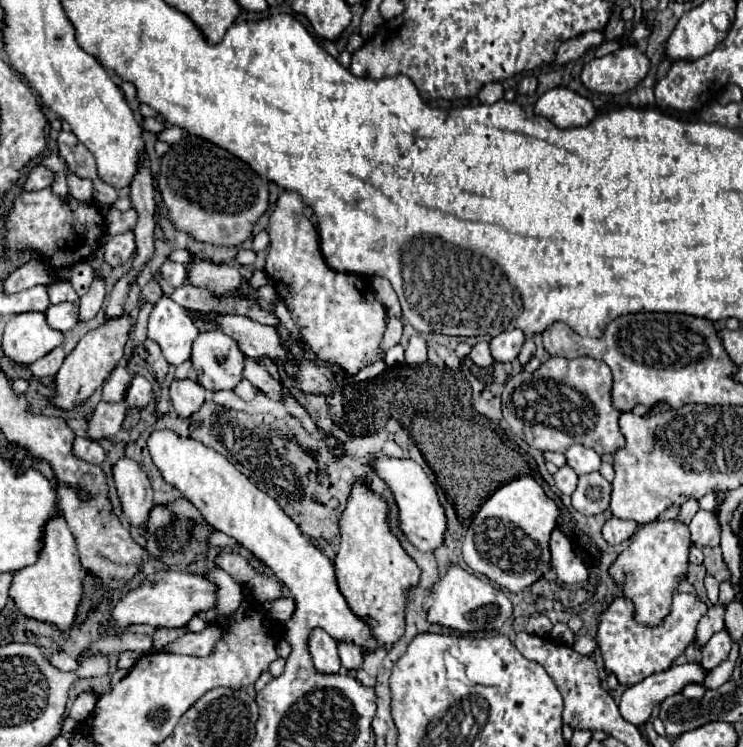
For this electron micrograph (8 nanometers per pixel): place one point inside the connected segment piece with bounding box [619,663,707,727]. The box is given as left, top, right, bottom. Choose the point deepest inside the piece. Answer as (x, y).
(638, 701)

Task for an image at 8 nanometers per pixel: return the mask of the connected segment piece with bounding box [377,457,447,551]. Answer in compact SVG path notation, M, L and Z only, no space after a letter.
M379 457L377 459L377 473L387 481L387 485L395 493L395 501L399 505L399 523L407 539L419 549L419 551L435 551L445 541L447 531L447 517L445 509L439 503L437 491L433 481L425 475L423 467L411 459L391 459L391 457Z

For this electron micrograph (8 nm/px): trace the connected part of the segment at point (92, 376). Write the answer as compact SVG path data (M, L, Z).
M123 315L119 319L105 321L101 327L89 331L77 343L77 347L65 357L63 367L55 375L55 387L53 387L53 395L49 397L49 405L59 407L59 409L75 409L75 407L83 405L95 393L95 389L99 389L103 385L109 371L123 357L129 327L131 327L131 321L127 315Z

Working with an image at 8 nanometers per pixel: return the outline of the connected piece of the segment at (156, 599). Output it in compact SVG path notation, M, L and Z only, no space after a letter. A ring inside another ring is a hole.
M157 571L149 575L139 589L127 593L123 601L113 611L113 621L117 627L127 627L133 623L145 623L151 627L185 627L191 617L201 611L209 611L217 601L217 585L205 575L179 573L179 571Z

